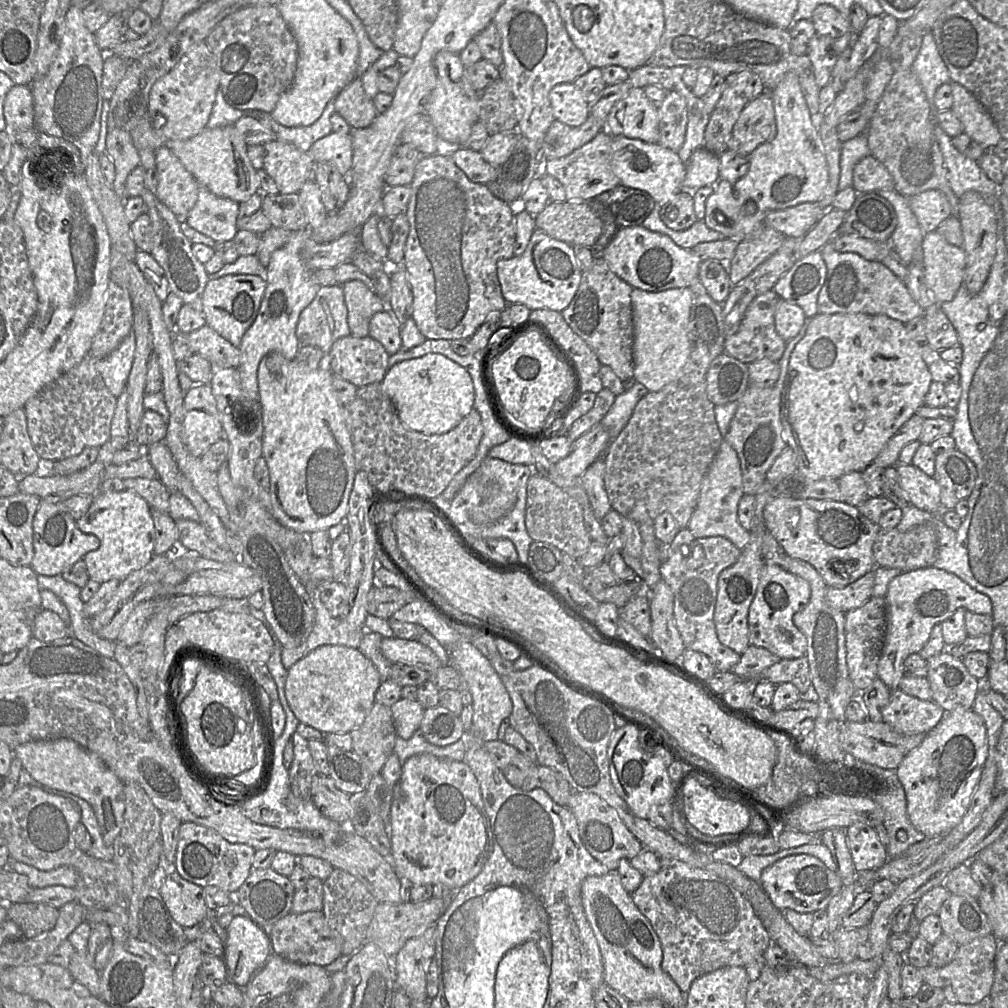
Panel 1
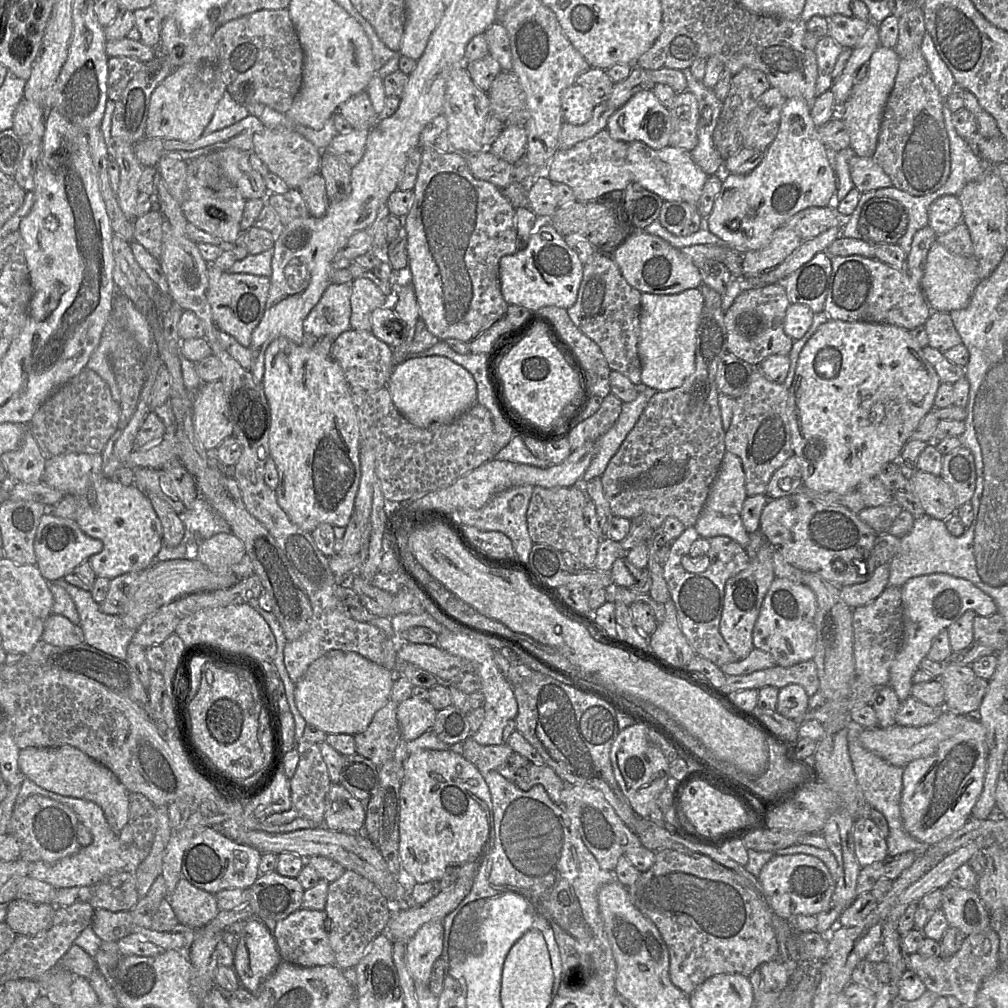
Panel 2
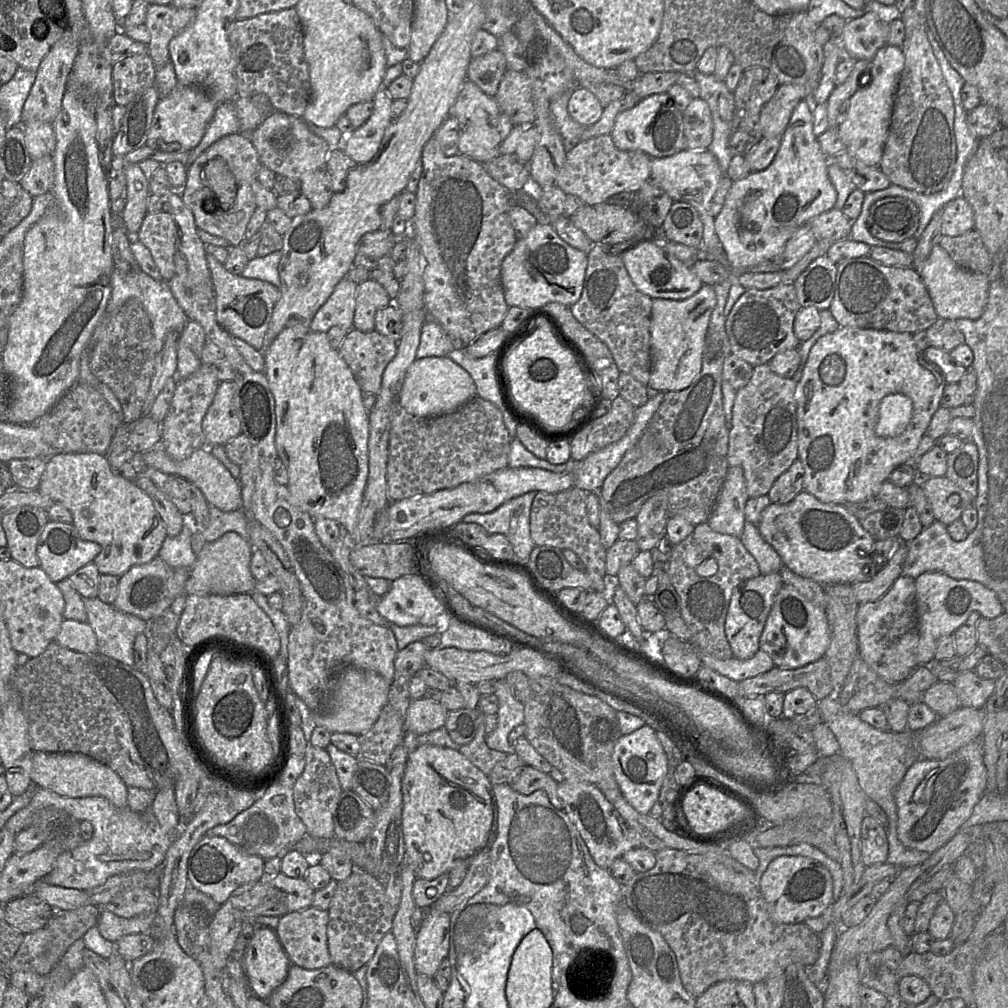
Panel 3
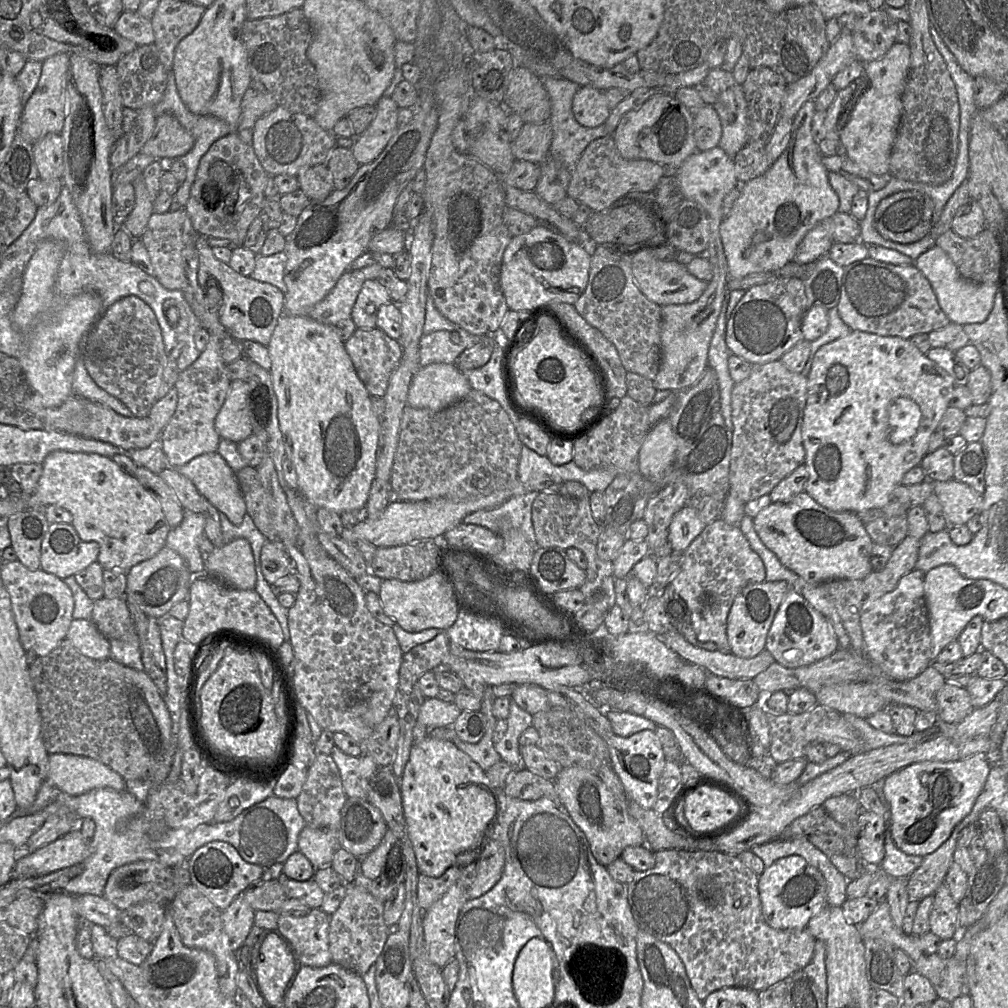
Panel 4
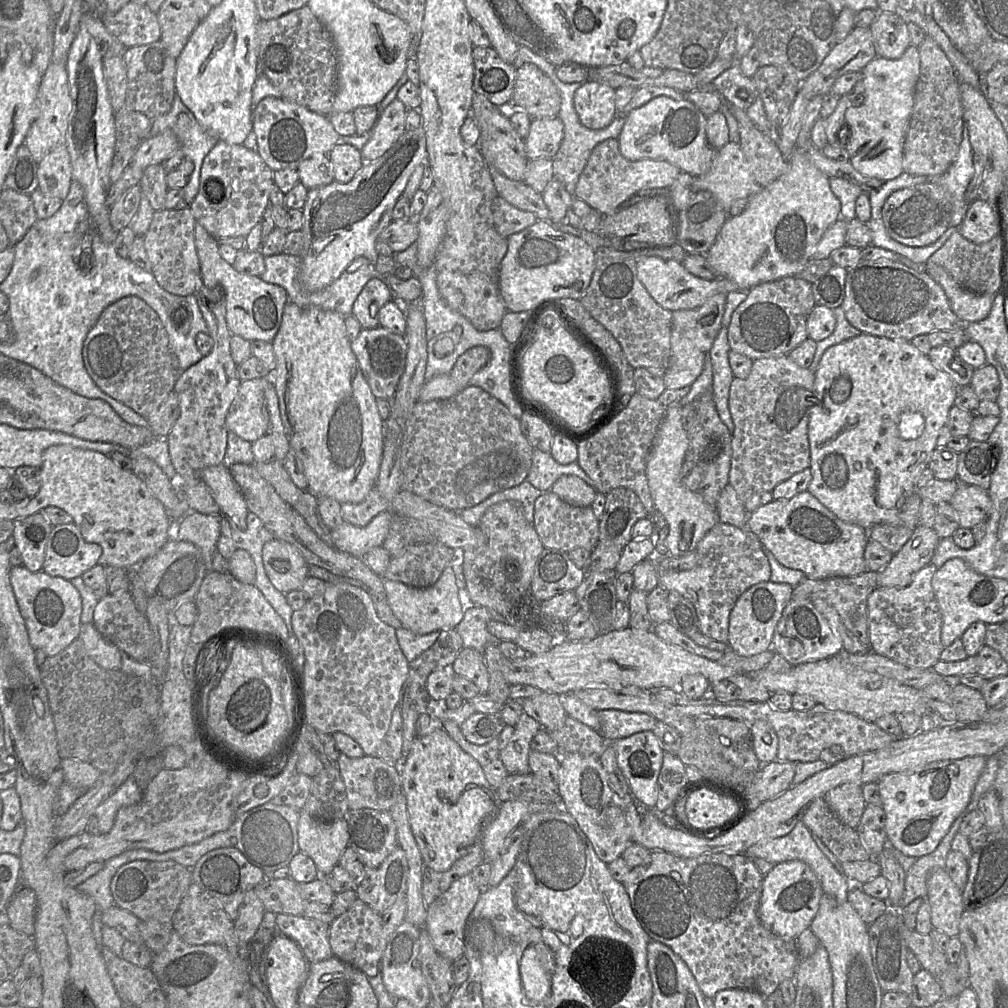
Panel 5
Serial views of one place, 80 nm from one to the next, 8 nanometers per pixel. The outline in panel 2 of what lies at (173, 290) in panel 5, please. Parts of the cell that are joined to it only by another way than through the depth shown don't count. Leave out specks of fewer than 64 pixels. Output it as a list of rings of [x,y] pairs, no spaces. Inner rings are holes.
[[[151,211],[133,221],[134,240],[157,260],[161,255],[164,220],[160,212]]]

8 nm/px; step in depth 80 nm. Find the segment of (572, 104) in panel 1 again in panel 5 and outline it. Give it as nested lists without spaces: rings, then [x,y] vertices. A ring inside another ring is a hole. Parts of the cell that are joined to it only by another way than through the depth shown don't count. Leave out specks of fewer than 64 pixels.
[[[594,79],[583,82],[576,90],[574,107],[581,123],[590,129],[607,127],[619,114],[615,89]]]

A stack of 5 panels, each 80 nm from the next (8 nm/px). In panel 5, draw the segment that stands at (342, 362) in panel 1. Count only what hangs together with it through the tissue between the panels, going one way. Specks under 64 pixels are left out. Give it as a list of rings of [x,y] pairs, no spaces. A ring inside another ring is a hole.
[[[381,326],[362,329],[358,337],[351,341],[351,349],[373,396],[392,400],[405,369],[407,344],[404,336],[395,334]]]

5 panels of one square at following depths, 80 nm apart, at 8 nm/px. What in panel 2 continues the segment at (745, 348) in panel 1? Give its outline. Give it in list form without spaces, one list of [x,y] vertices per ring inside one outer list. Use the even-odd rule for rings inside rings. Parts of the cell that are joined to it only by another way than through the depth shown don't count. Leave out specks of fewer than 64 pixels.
[[[780,284],[743,291],[724,316],[728,352],[752,366],[758,366],[771,355],[789,355],[794,340],[785,333],[784,321],[790,304],[786,290]]]

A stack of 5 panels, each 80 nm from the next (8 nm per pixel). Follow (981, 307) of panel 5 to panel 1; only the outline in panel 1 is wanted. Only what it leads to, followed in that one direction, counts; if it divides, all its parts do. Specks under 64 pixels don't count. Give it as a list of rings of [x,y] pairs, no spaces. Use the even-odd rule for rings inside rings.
[[[936,231],[922,240],[926,287],[935,303],[951,301],[963,286],[966,255]]]

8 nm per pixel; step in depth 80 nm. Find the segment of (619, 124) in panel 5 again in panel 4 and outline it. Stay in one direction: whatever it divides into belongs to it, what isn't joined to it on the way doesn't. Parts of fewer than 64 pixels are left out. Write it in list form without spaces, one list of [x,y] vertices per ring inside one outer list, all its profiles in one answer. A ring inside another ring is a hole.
[[[543,76],[543,84],[549,93],[551,101],[551,115],[549,123],[553,130],[553,139],[550,147],[550,156],[564,164],[571,170],[576,165],[585,148],[595,139],[609,135],[609,130],[604,123],[598,127],[585,127],[578,123],[573,111],[573,98],[580,85],[568,79],[558,79],[551,76]]]

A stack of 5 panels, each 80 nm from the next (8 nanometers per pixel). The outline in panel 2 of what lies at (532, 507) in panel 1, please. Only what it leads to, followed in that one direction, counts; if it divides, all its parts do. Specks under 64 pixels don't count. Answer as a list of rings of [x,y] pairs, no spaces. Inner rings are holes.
[[[534,486],[526,512],[528,533],[533,543],[548,544],[559,551],[570,552],[585,568],[595,568],[600,543],[585,524],[583,509],[587,495],[582,486],[542,487]]]

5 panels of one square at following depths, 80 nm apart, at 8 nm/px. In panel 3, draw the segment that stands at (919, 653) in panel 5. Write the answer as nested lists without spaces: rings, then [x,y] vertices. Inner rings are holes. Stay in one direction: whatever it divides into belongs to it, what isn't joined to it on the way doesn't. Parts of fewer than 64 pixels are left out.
[[[901,575],[880,599],[859,604],[856,613],[858,655],[885,682],[906,679],[917,666],[919,641],[915,579]]]

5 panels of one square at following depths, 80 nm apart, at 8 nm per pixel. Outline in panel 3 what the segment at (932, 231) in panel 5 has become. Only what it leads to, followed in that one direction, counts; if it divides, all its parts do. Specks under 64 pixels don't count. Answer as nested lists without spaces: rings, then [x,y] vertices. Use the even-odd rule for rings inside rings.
[[[886,197],[870,207],[867,228],[879,240],[901,243],[915,235],[919,222],[920,211],[914,202],[903,197]]]

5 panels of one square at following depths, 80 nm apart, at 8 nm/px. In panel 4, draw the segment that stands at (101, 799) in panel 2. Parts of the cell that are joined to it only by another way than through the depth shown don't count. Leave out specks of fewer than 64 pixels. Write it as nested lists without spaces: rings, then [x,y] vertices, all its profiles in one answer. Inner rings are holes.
[[[49,754],[47,783],[62,793],[77,796],[92,790],[126,789],[125,780],[107,765],[86,756]]]

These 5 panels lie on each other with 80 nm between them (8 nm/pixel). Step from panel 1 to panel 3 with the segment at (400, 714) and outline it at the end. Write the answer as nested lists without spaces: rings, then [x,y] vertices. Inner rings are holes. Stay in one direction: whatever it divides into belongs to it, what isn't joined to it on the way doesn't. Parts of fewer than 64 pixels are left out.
[[[430,698],[412,699],[404,721],[405,731],[422,735],[445,725],[448,710]]]

